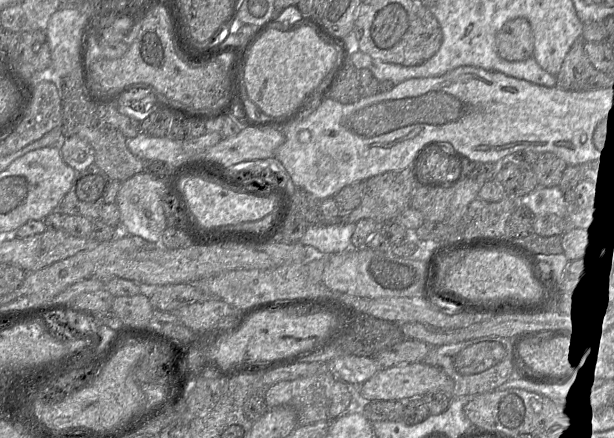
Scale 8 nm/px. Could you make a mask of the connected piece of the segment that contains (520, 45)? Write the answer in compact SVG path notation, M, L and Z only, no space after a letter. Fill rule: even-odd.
M520 17L507 21L496 34L495 48L507 61L522 61L533 56L534 33L528 20Z

